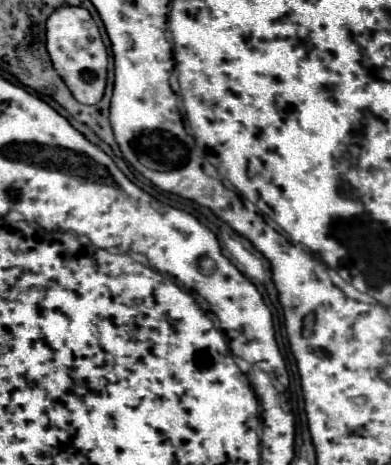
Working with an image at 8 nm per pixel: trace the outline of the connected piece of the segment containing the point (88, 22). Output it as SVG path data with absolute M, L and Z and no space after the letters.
M61 6L47 18L47 52L53 68L63 78L75 100L81 104L97 104L103 98L109 60L99 28L85 8Z

